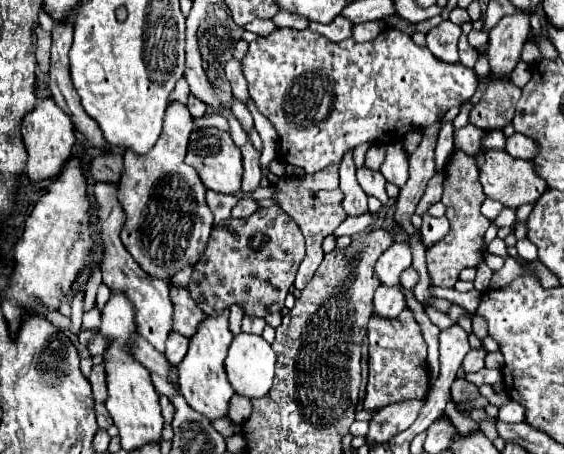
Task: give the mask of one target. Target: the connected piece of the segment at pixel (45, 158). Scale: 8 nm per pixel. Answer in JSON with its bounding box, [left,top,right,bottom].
[22,98,76,182]

